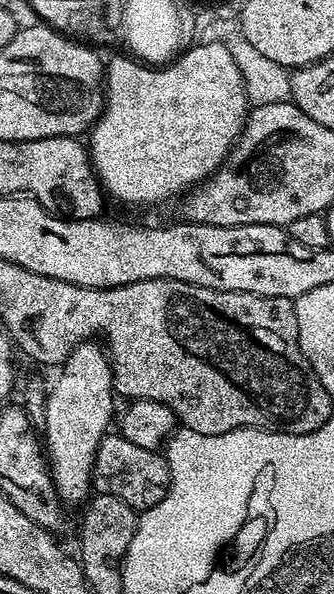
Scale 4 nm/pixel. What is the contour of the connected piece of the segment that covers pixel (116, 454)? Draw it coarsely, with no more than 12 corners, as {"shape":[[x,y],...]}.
{"shape":[[119,433],[100,441],[97,493],[137,513],[166,497],[169,463]]}

